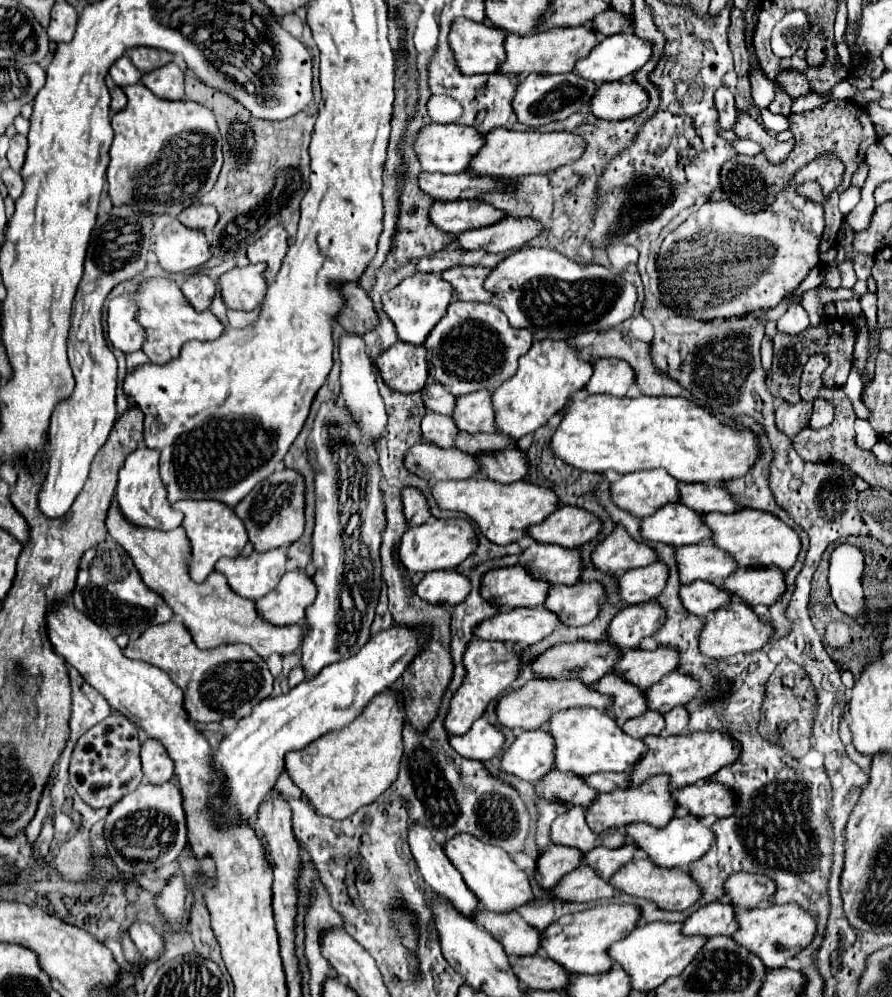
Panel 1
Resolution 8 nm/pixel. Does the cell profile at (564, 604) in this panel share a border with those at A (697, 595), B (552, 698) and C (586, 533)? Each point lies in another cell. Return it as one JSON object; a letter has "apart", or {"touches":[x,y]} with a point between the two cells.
{"A":"apart","B":"apart","C":"apart"}

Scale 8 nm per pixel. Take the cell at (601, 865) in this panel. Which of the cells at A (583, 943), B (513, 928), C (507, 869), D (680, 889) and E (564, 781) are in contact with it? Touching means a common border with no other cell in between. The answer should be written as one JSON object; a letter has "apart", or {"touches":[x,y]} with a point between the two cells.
{"A":"apart","B":"apart","C":"apart","D":{"touches":[622,867]},"E":"apart"}

